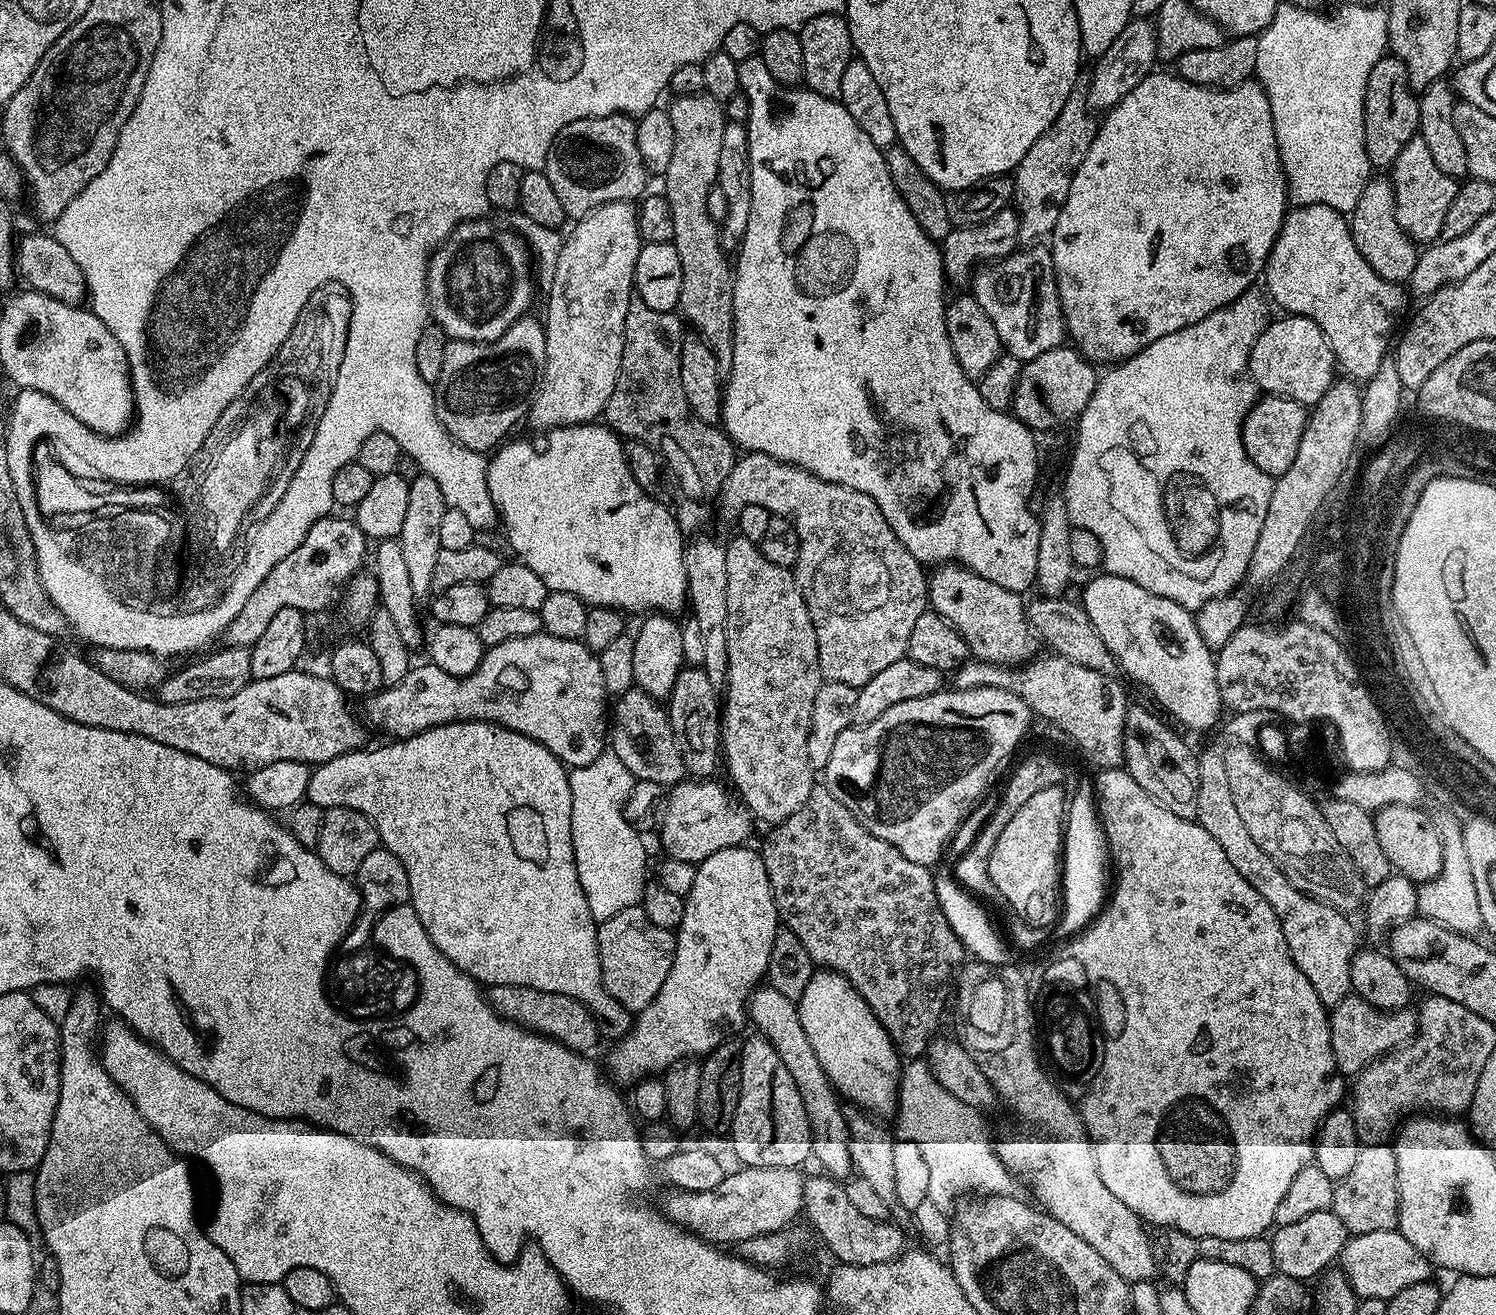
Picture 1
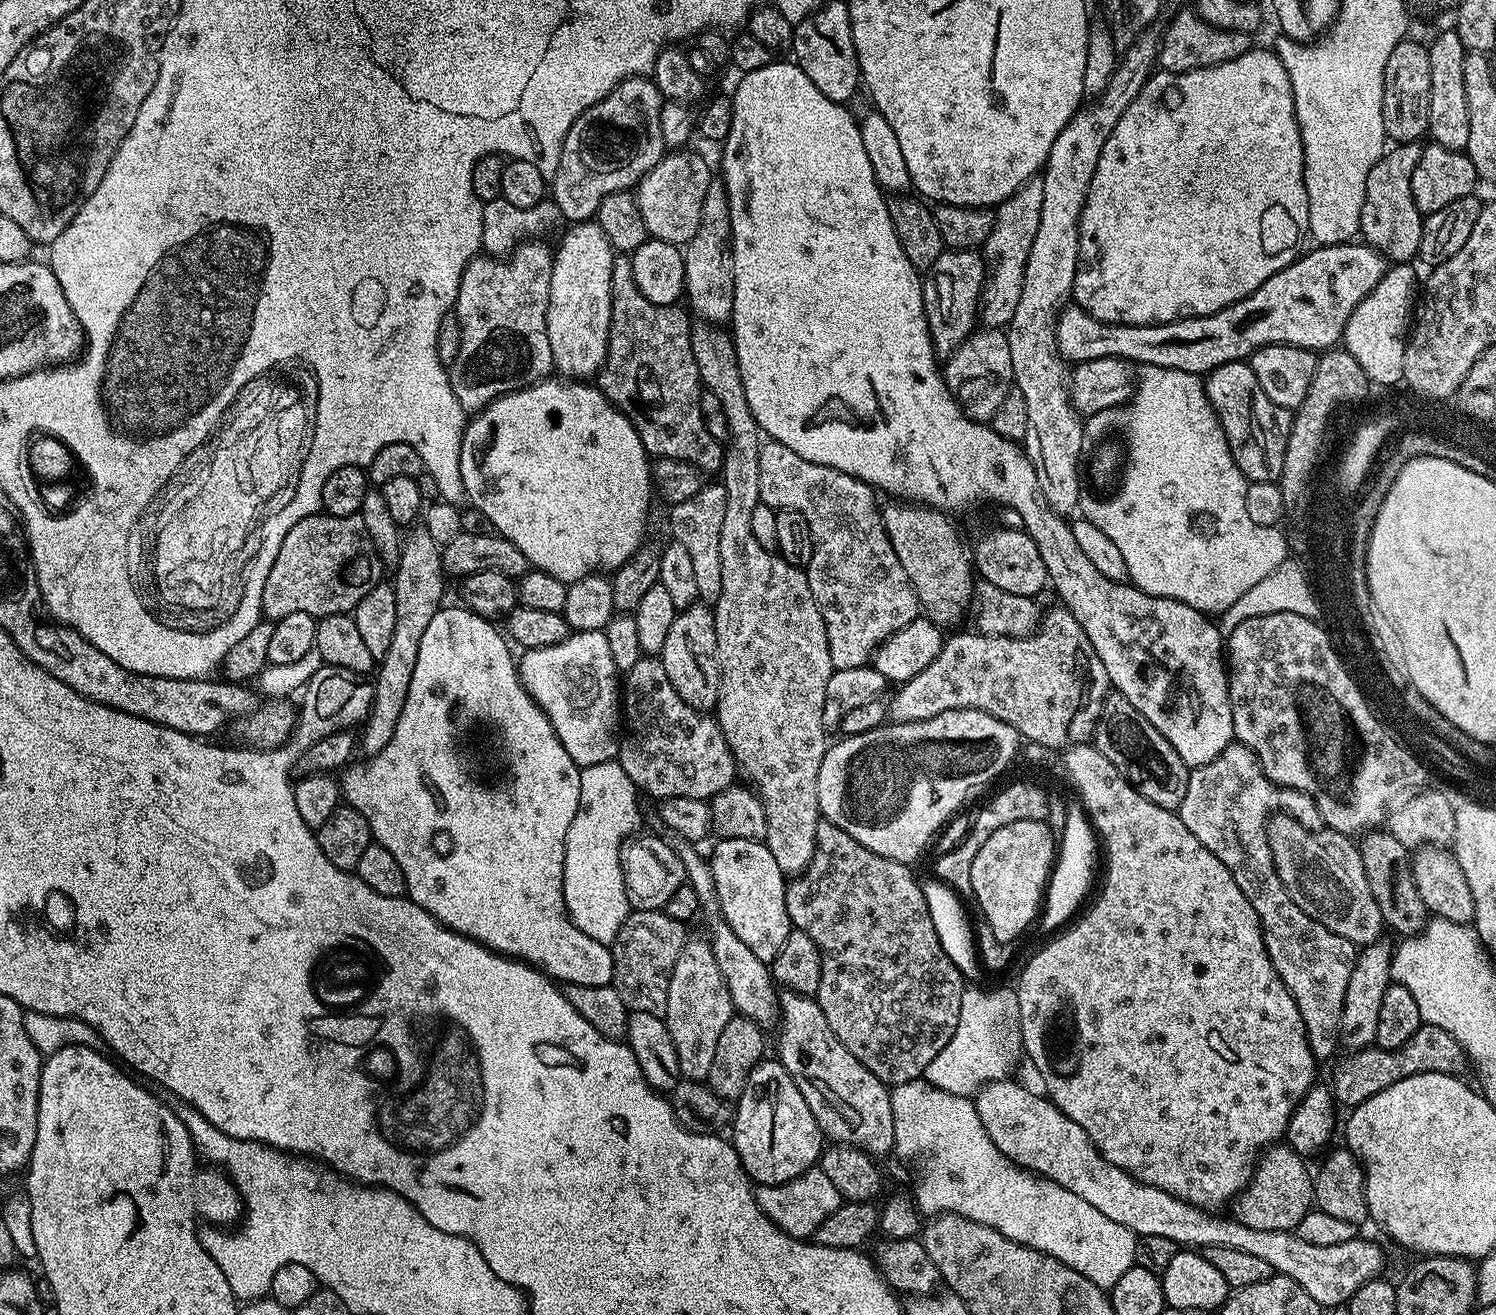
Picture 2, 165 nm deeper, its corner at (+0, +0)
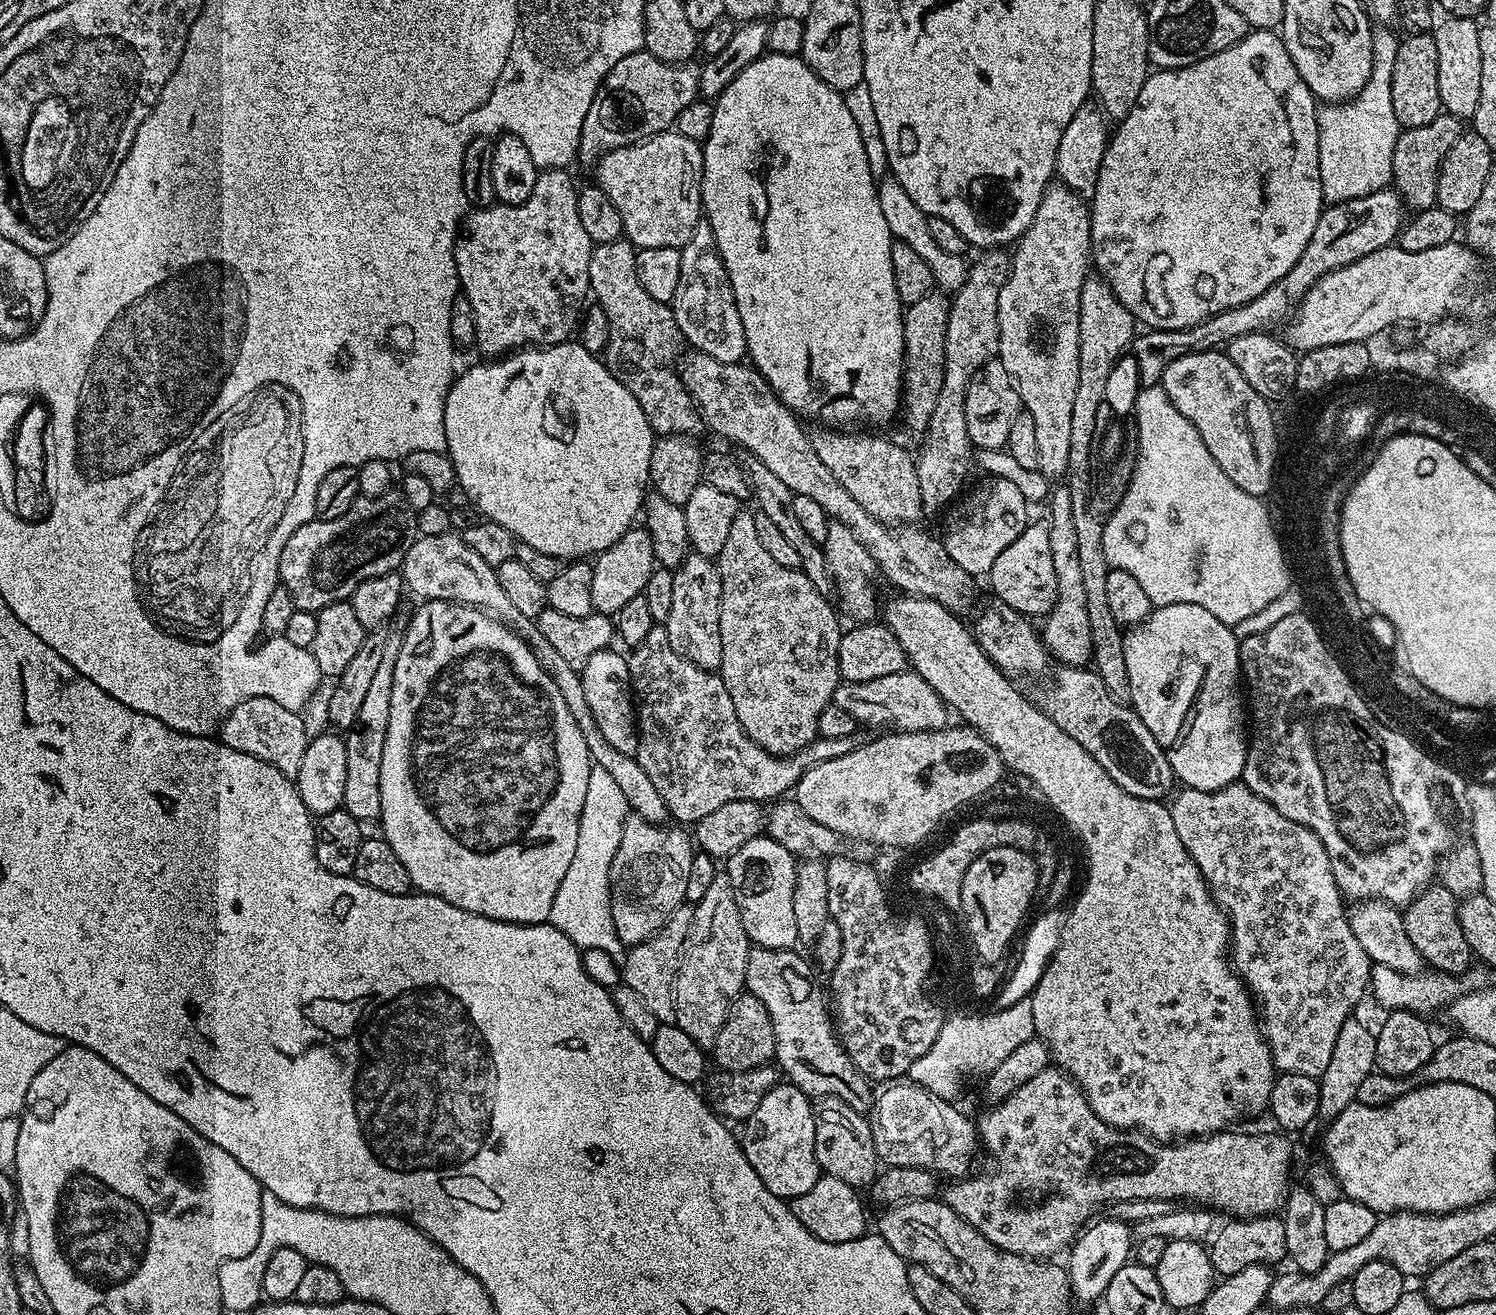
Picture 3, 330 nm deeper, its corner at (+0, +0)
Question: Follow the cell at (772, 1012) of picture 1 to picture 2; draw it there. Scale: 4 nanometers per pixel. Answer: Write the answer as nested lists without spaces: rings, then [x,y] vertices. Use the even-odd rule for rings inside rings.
[[[673,839],[671,846],[683,864],[685,881],[697,895],[700,916],[708,926],[709,934],[707,935],[714,950],[715,961],[718,962],[723,980],[727,984],[727,989],[730,990],[733,1009],[739,1015],[750,1018],[760,1027],[770,1028],[770,1025],[773,1027],[779,1021],[779,991],[772,978],[771,967],[767,961],[758,958],[750,946],[742,942],[733,927],[726,922],[714,883],[711,861],[705,855],[703,857],[697,850],[699,847],[689,840]]]

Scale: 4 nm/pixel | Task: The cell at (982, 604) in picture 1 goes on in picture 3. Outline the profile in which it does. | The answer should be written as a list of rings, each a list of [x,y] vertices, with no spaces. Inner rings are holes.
[[[821,428],[822,430],[811,435],[814,452],[818,454],[822,464],[830,470],[834,478],[842,483],[854,500],[866,510],[868,514],[883,524],[889,526],[906,526],[917,523],[924,507],[921,502],[921,490],[918,483],[918,472],[915,457],[904,447],[874,434],[858,434],[856,432],[844,432],[848,430],[837,430],[834,428]]]

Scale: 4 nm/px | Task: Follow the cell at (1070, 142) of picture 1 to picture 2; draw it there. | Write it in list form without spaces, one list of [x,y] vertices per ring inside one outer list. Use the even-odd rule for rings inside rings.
[[[1043,179],[1027,180],[1009,200],[1004,200],[995,209],[994,230],[990,230],[990,238],[986,238],[982,249],[984,289],[980,292],[978,320],[985,328],[1003,329],[1014,318],[1014,310],[1018,310],[1030,246],[1034,246],[1038,222],[1042,222],[1043,190]]]

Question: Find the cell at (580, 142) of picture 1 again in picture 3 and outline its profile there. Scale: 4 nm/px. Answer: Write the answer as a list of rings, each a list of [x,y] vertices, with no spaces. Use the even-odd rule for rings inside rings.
[[[641,50],[622,58],[606,74],[600,89],[586,110],[586,122],[582,122],[579,159],[599,161],[607,152],[648,140],[660,132],[669,131],[675,125],[678,114],[700,96],[700,74],[692,62],[667,64]]]

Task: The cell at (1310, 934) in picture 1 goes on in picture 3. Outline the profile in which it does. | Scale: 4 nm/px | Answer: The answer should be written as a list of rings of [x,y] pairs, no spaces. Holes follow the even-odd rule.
[[[1242,782],[1213,792],[1186,787],[1181,787],[1179,791],[1175,793],[1176,798],[1173,801],[1171,799],[1171,807],[1179,810],[1184,804],[1189,816],[1177,823],[1178,838],[1182,838],[1182,846],[1186,846],[1190,858],[1194,858],[1194,862],[1200,867],[1200,873],[1204,875],[1208,889],[1212,891],[1212,899],[1228,915],[1232,967],[1258,1001],[1258,1008],[1262,1013],[1262,1031],[1268,1042],[1268,1048],[1272,1051],[1272,1063],[1275,1064],[1277,1073],[1306,1074],[1318,1078],[1326,1070],[1326,1065],[1330,1063],[1330,1054],[1334,1054],[1334,1042],[1338,1042],[1338,1030],[1342,1030],[1344,1023],[1355,1013],[1352,1011],[1355,1010],[1356,1003],[1369,991],[1373,966],[1366,950],[1362,950],[1362,945],[1358,943],[1358,938],[1354,938],[1354,930],[1346,915],[1346,904],[1332,873],[1330,858],[1326,854],[1326,846],[1322,846],[1322,842],[1318,838],[1318,834],[1314,834],[1314,830],[1278,814],[1278,810],[1274,810],[1274,806],[1270,806],[1270,802],[1258,798],[1258,794],[1254,794],[1254,790],[1250,790]],[[1204,816],[1224,817],[1221,818],[1220,824],[1208,824],[1208,820]]]

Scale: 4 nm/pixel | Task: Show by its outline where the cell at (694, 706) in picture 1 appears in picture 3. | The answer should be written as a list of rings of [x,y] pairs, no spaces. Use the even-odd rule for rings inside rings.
[[[689,551],[680,567],[673,571],[674,598],[668,619],[662,627],[668,632],[670,646],[684,660],[694,662],[700,668],[719,669],[722,662],[722,634],[720,633],[720,599],[722,578],[719,563],[711,556]]]

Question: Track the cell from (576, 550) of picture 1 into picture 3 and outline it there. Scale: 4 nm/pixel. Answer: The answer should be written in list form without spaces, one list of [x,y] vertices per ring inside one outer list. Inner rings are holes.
[[[576,342],[550,344],[547,346],[529,346],[513,350],[503,358],[492,358],[488,364],[476,364],[453,379],[446,398],[446,414],[444,429],[446,430],[447,454],[452,459],[456,471],[456,482],[466,490],[472,499],[471,507],[485,520],[492,520],[498,526],[506,526],[514,538],[526,542],[534,550],[542,550],[542,554],[554,554],[565,562],[576,562],[581,558],[592,558],[604,552],[622,534],[633,527],[632,520],[641,515],[650,488],[650,454],[654,443],[654,433],[650,422],[644,419],[642,406],[636,404],[635,398],[629,396],[625,388],[606,371],[603,363],[598,362],[595,355],[590,354]]]

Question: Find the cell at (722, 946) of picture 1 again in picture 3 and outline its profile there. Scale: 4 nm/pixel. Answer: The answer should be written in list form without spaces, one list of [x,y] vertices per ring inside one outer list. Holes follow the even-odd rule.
[[[767,834],[750,838],[726,861],[726,875],[734,886],[734,902],[742,914],[742,926],[753,945],[765,948],[792,948],[800,939],[794,922],[794,882],[797,857],[786,846],[778,846]]]

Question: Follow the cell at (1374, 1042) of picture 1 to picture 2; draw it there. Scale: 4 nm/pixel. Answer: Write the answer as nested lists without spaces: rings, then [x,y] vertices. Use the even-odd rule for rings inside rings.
[[[1421,1023],[1420,1029],[1400,1048],[1388,1052],[1385,1048],[1362,1048],[1348,1054],[1348,1057],[1336,1068],[1336,1081],[1331,1081],[1330,1087],[1339,1103],[1345,1104],[1345,1109],[1357,1108],[1366,1098],[1374,1098],[1386,1086],[1394,1086],[1402,1078],[1410,1078],[1410,1074],[1423,1072],[1463,1073],[1464,1063],[1469,1063],[1470,1057],[1446,1034],[1446,1030],[1438,1030],[1438,1026]]]

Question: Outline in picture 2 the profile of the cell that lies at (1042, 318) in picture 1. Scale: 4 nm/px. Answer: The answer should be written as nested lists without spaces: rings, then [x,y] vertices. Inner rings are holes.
[[[1363,242],[1326,244],[1313,249],[1313,252],[1308,252],[1305,256],[1303,253],[1291,264],[1278,270],[1278,274],[1268,276],[1266,282],[1262,282],[1258,290],[1246,298],[1235,300],[1230,306],[1220,308],[1209,316],[1186,316],[1169,324],[1115,324],[1087,316],[1083,308],[1069,302],[1064,305],[1056,321],[1056,347],[1059,355],[1068,362],[1118,356],[1133,366],[1153,364],[1159,368],[1186,370],[1203,377],[1223,364],[1235,360],[1247,361],[1258,349],[1271,344],[1289,344],[1309,350],[1327,350],[1339,345],[1350,314],[1354,314],[1358,302],[1369,296],[1374,286],[1378,286],[1384,277],[1386,261],[1380,253]]]

